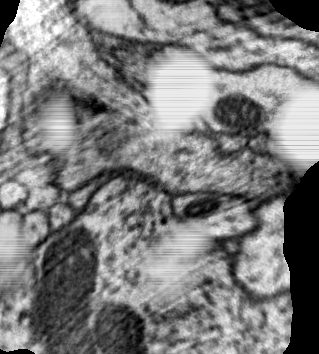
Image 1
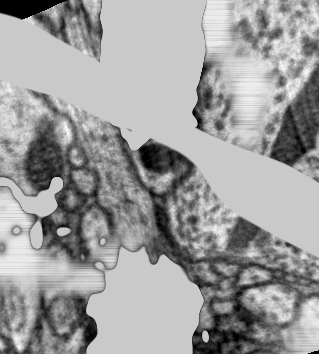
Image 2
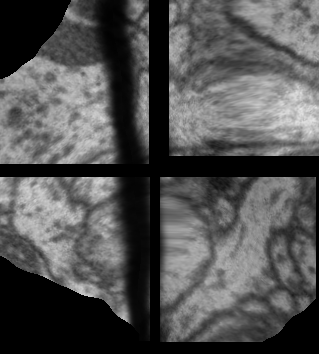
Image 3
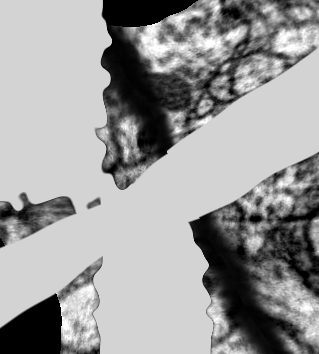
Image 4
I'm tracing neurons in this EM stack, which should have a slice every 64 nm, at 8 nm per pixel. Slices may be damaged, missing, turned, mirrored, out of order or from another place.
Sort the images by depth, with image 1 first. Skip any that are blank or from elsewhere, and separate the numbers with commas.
1, 3, 4, 2

